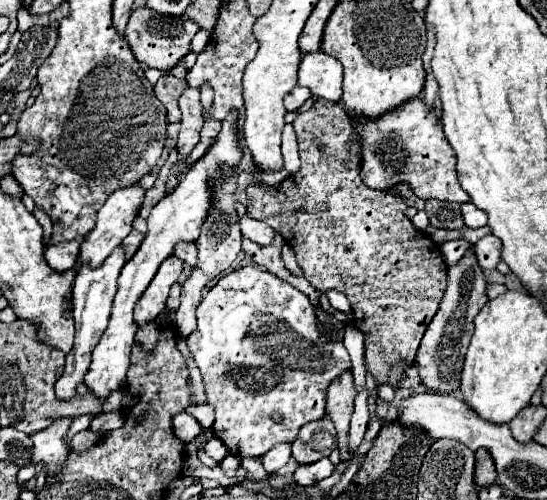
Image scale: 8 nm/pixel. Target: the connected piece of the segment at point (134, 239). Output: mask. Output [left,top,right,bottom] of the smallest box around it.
[123,230,145,258]

